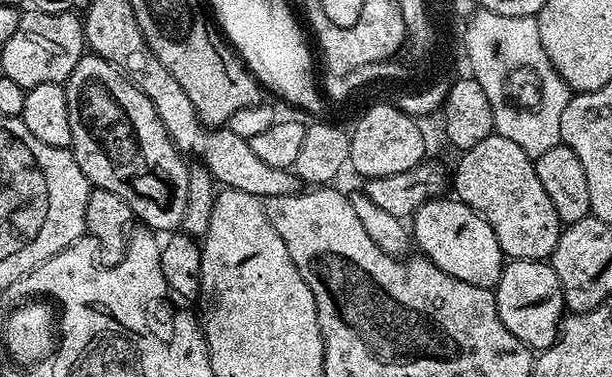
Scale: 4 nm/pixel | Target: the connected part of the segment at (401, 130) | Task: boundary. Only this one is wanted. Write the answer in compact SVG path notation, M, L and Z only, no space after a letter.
M384 104L363 120L362 126L353 128L349 132L350 137L350 161L349 166L354 167L363 180L383 179L392 177L396 173L413 171L419 163L427 158L426 139L418 128L415 116L400 113L399 109L392 105Z

